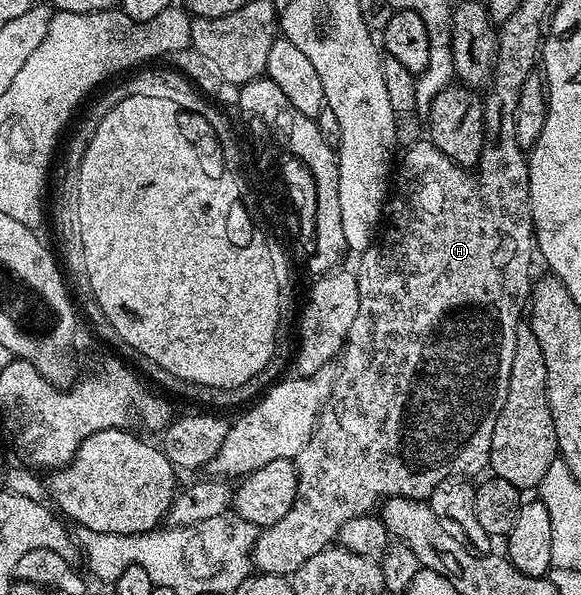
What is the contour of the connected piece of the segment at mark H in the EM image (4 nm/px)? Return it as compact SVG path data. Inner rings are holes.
M429 140L415 143L402 158L400 155L399 165L395 170L395 189L388 199L387 209L383 214L383 225L375 241L366 250L360 251L361 263L355 266L359 284L359 312L355 312L355 324L351 324L351 332L345 339L343 357L340 359L337 372L337 383L317 420L311 440L307 440L307 444L297 453L295 459L297 468L295 504L291 504L291 512L287 512L287 516L283 516L279 524L271 524L262 529L258 533L257 543L253 546L253 565L260 573L291 576L299 568L303 568L303 564L307 564L311 556L326 549L336 539L343 524L347 524L347 520L355 520L355 516L370 513L382 500L387 498L425 500L431 492L435 492L440 482L447 482L450 478L458 476L473 476L469 474L477 474L481 469L485 470L488 467L492 432L499 418L499 412L507 400L516 332L523 324L523 315L530 305L535 285L533 254L535 258L535 235L529 203L528 157L524 160L480 160L475 172L470 172L450 161L448 156Z

